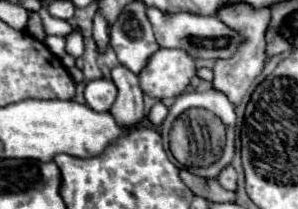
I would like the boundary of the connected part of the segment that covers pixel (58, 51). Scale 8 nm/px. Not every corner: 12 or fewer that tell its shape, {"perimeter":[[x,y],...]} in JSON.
{"perimeter":[[48,36],[44,44],[56,54],[64,56],[66,40],[62,36]]}

